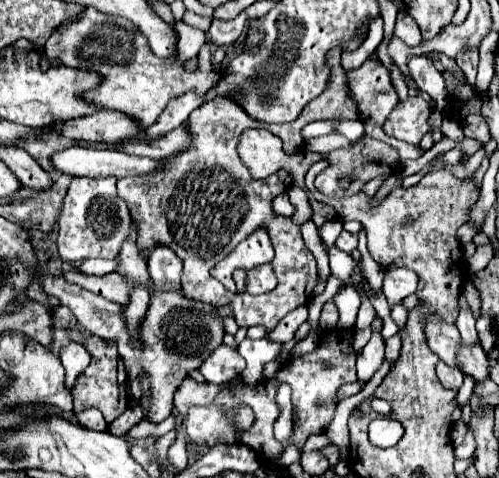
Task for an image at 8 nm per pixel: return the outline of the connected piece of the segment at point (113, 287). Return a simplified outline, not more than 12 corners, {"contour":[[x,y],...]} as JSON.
{"contour":[[63,274],[71,284],[123,304],[129,284],[117,274]]}

